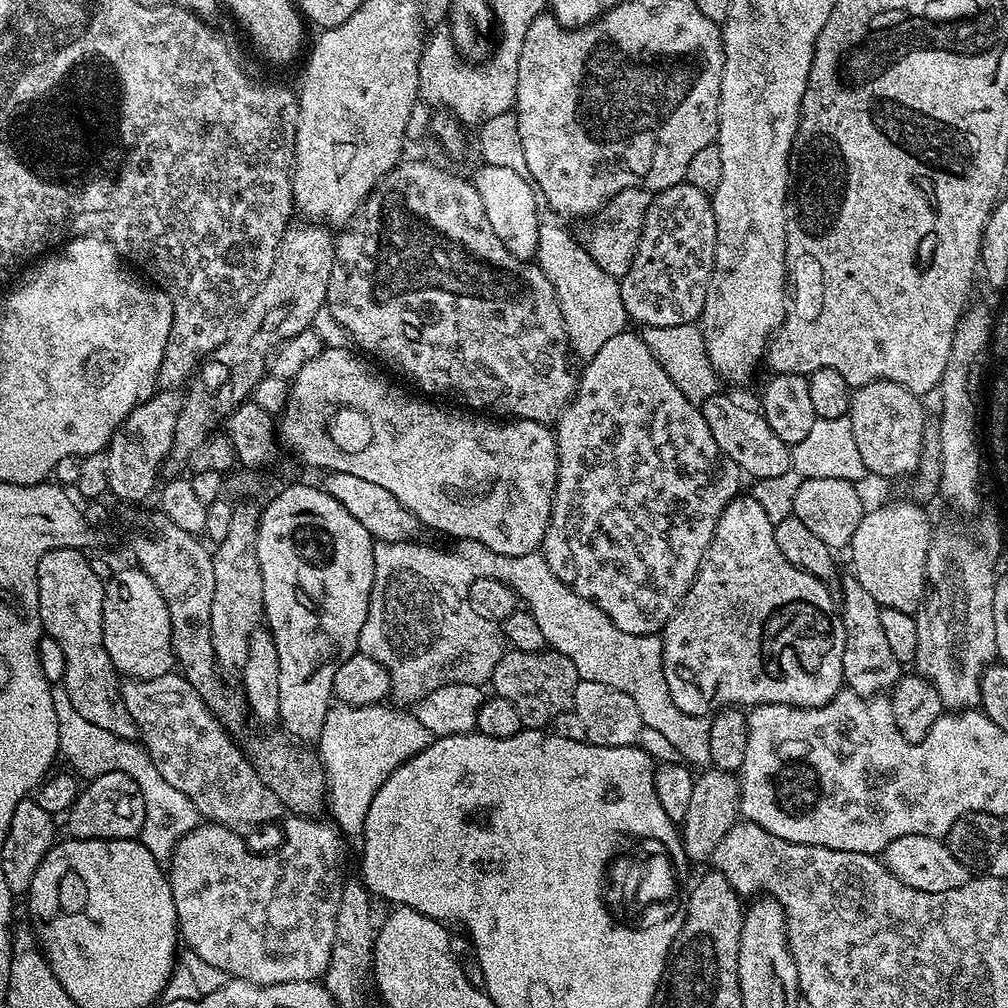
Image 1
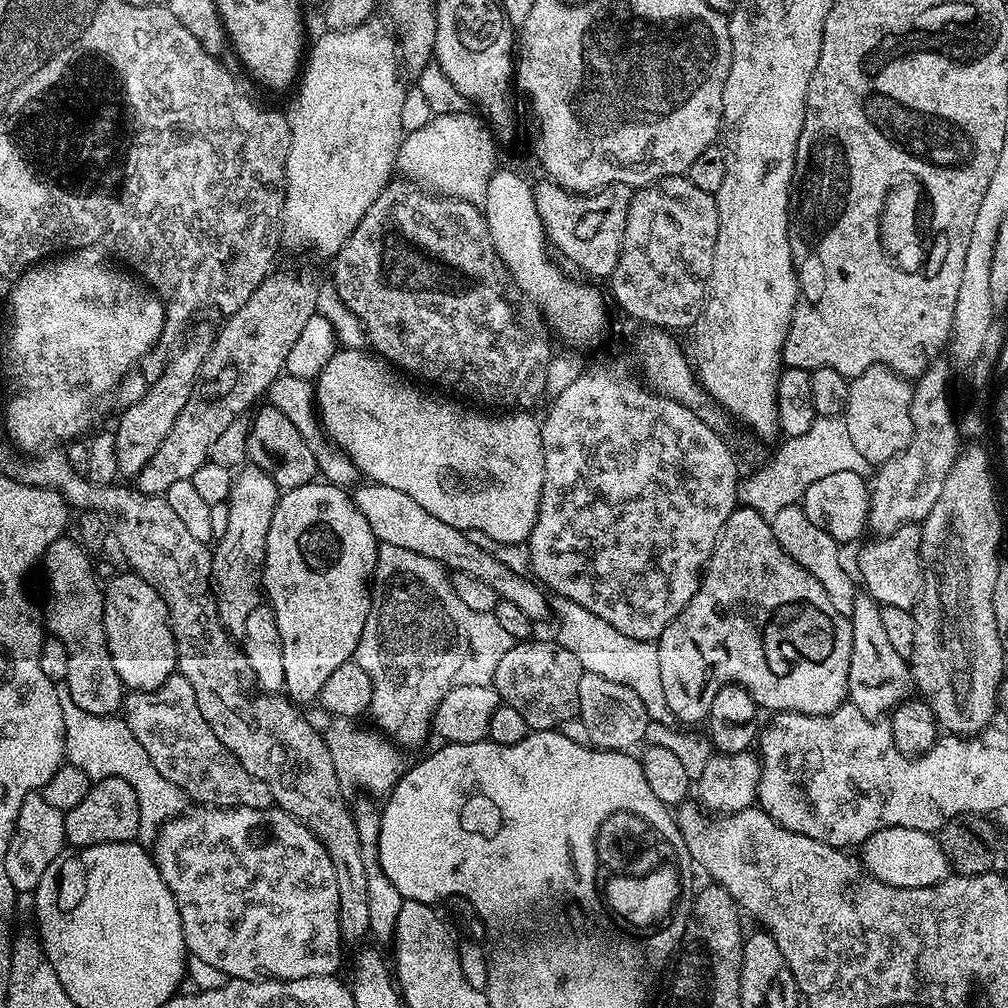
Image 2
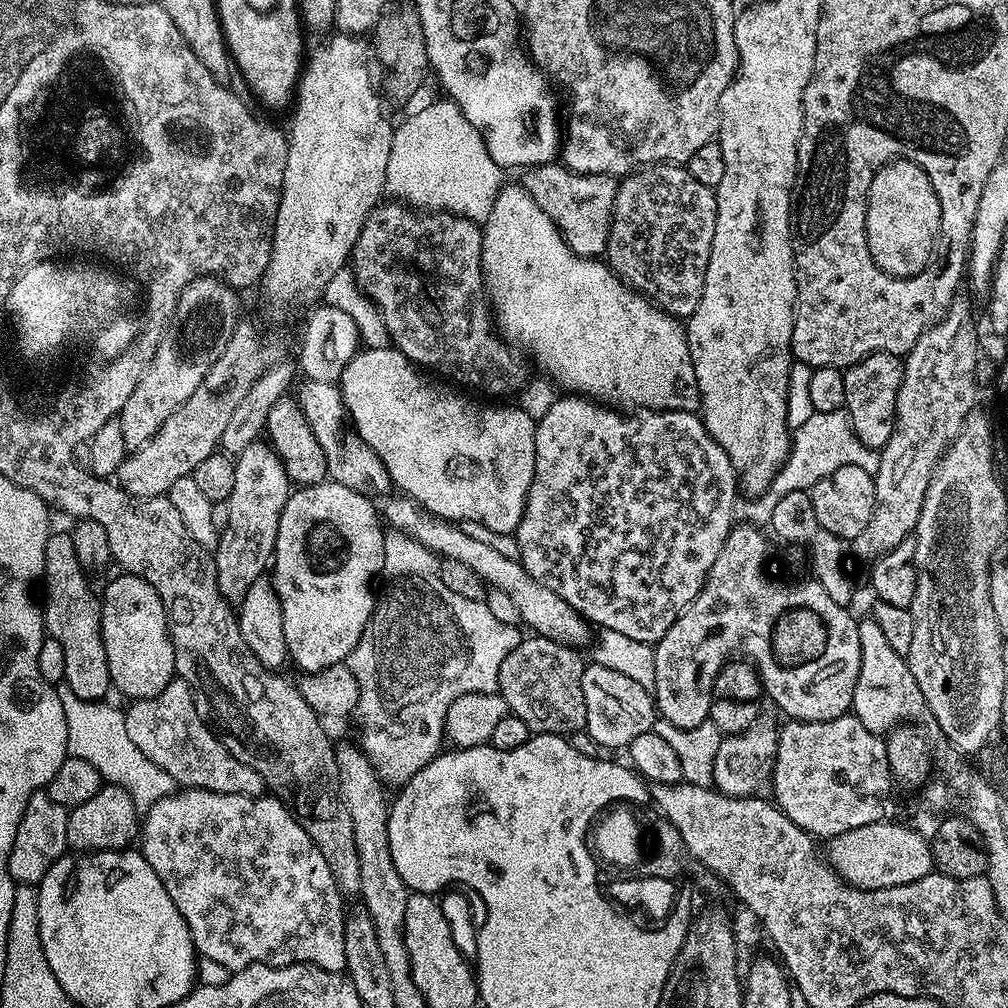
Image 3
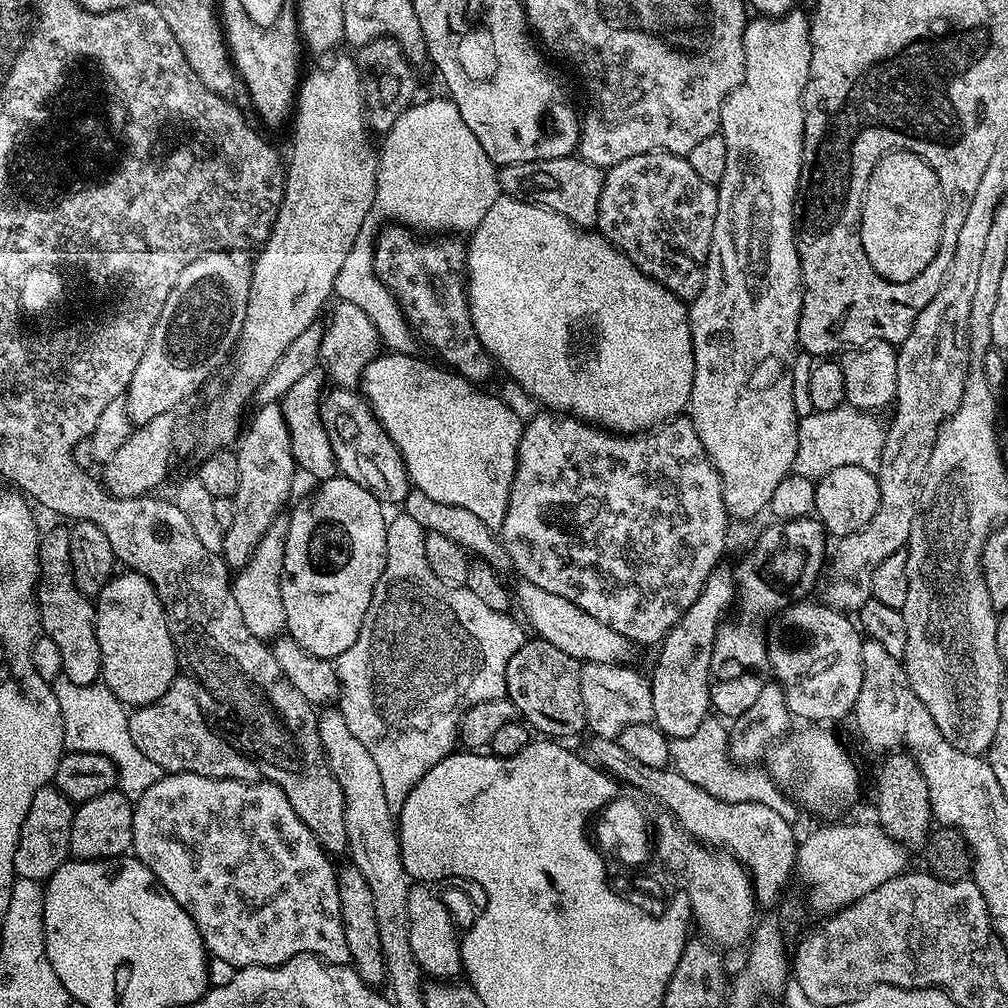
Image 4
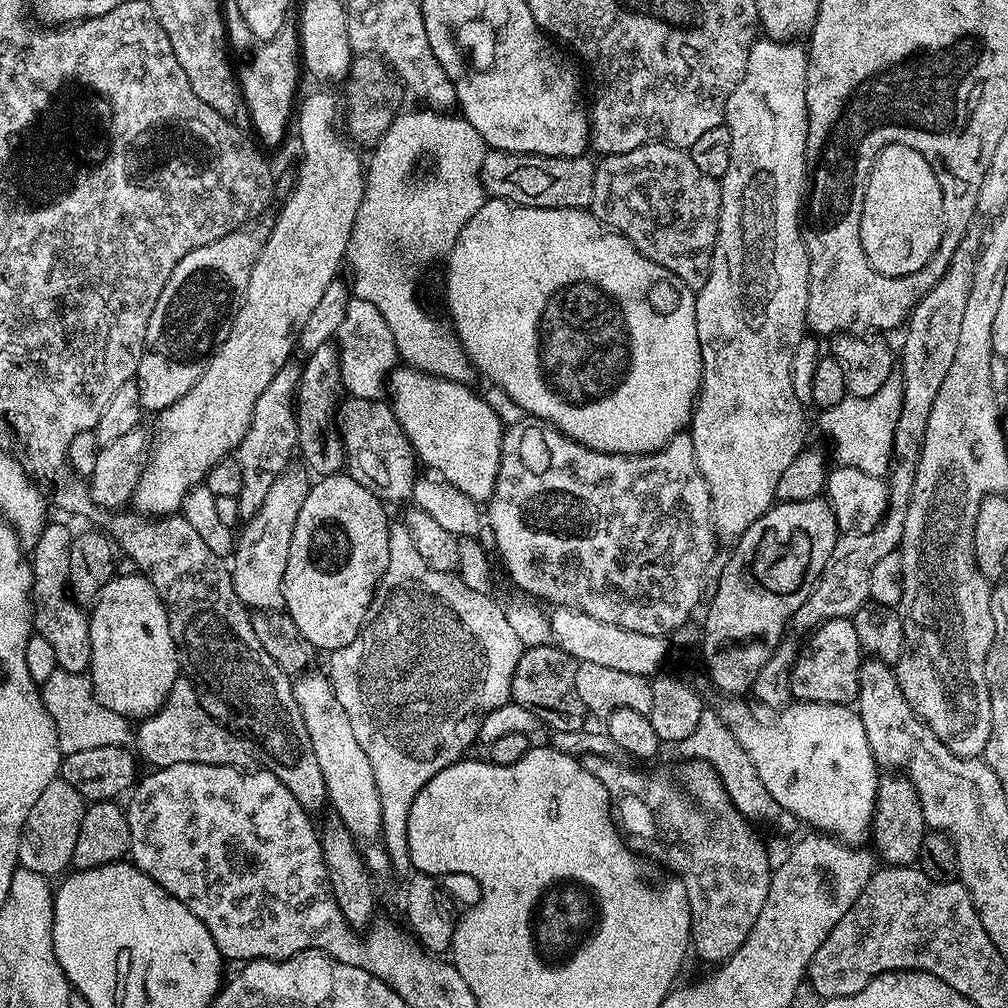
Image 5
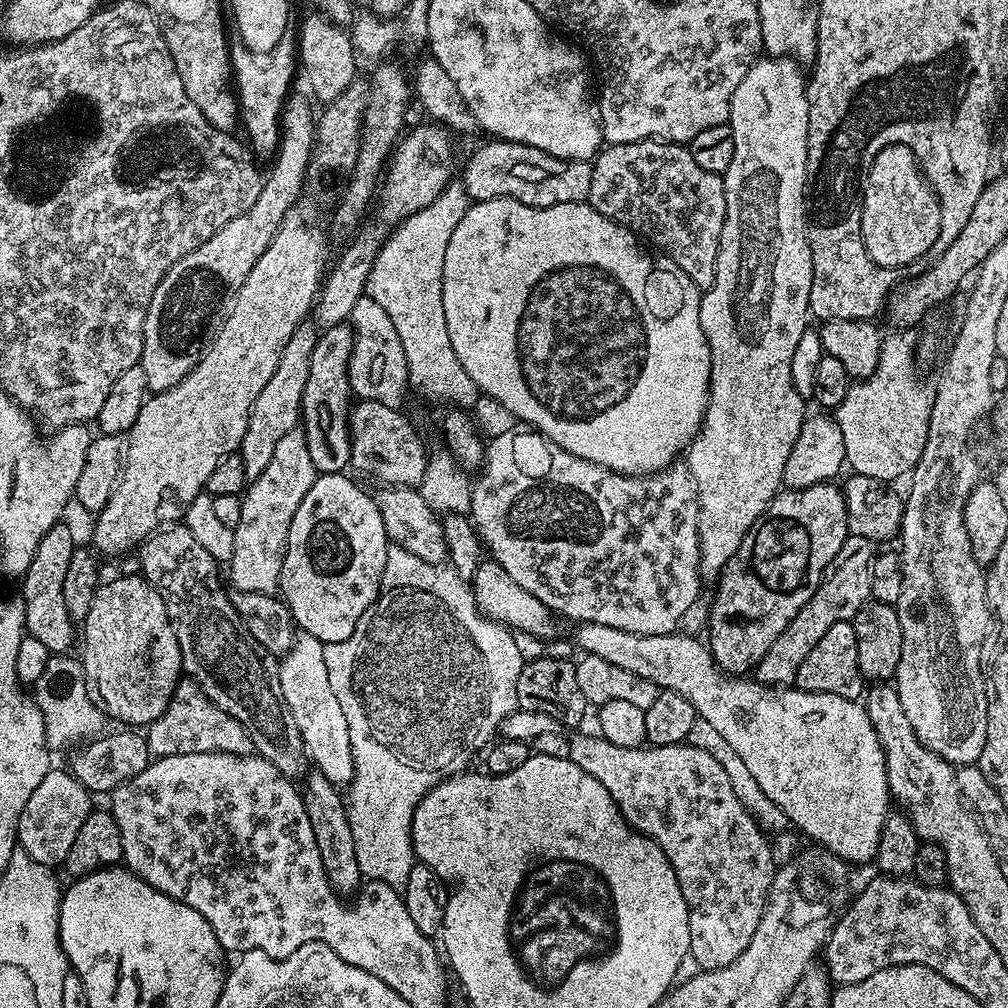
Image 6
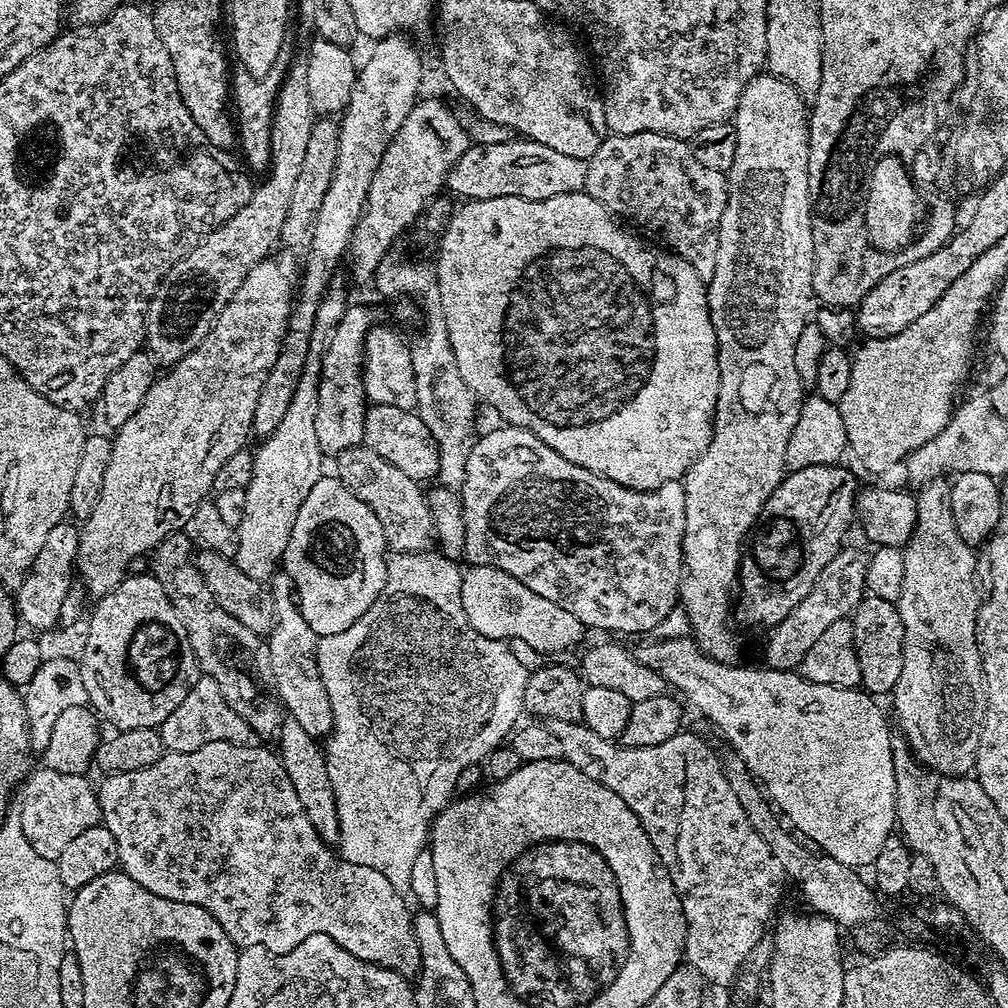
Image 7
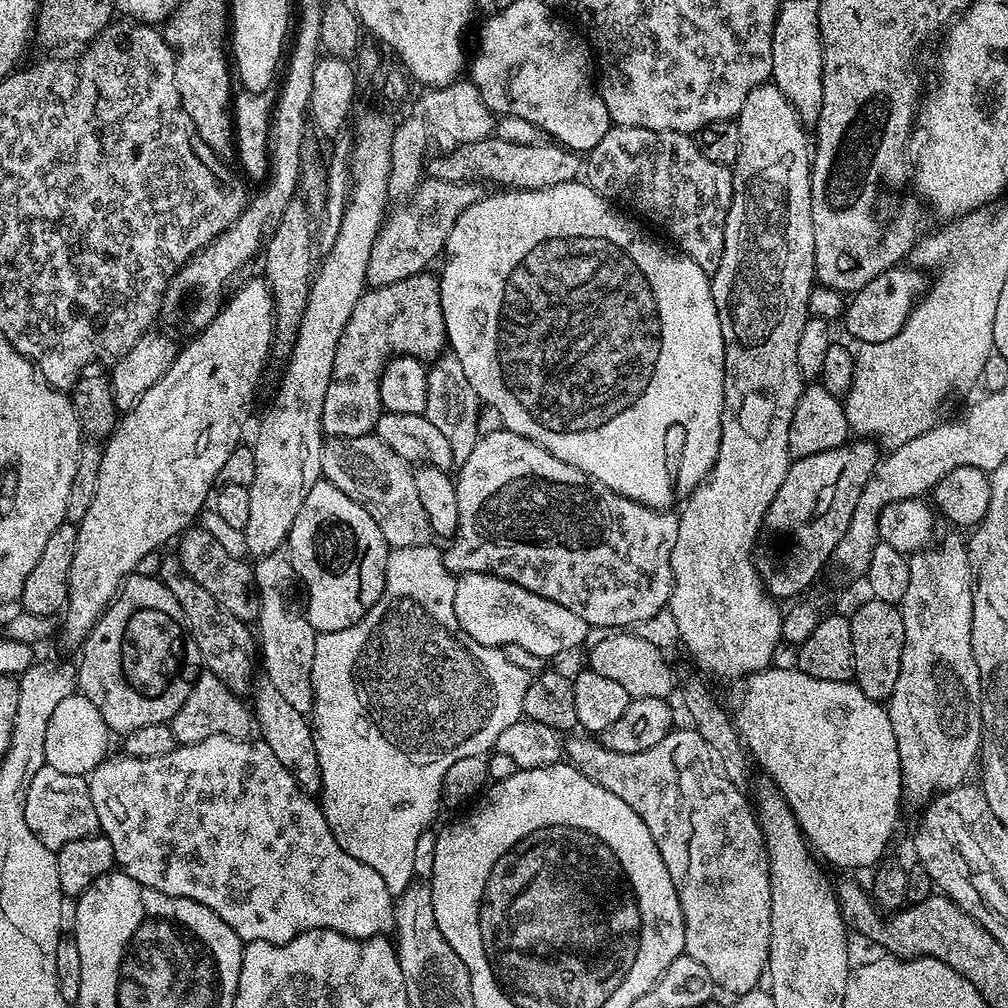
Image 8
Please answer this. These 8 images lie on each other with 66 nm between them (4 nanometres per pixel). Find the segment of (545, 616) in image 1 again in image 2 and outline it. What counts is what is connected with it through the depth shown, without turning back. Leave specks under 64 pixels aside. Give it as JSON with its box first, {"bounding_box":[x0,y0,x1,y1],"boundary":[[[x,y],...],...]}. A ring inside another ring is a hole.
{"bounding_box":[550,598,673,725],"boundary":[[[556,598],[551,601],[550,608],[554,616],[560,619],[560,629],[554,633],[556,643],[566,646],[566,650],[578,658],[585,672],[610,678],[610,682],[622,682],[622,686],[630,686],[630,690],[642,698],[642,706],[646,706],[649,721],[657,720],[669,725],[673,723],[670,706],[666,706],[666,693],[662,691],[658,650],[653,641],[626,638],[622,630],[614,630],[610,622],[602,622],[602,618],[590,614],[586,606],[578,606],[578,602]]]}

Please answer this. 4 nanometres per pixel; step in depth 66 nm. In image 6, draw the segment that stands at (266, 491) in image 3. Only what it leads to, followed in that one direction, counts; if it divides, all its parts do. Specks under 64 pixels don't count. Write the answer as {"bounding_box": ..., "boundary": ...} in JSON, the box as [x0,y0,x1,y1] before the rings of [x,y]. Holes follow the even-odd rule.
{"bounding_box":[238,318,317,481],"boundary":[[[305,318],[296,327],[294,334],[290,334],[290,342],[286,342],[286,350],[282,350],[282,358],[278,358],[278,366],[274,374],[270,374],[270,382],[266,382],[266,386],[262,386],[262,394],[254,398],[248,429],[238,449],[249,481],[258,479],[262,470],[270,466],[270,458],[274,458],[278,442],[282,442],[288,432],[297,431],[302,418],[300,403],[306,390],[306,378],[310,378],[310,357],[314,355],[317,335],[316,325],[311,319]]]}

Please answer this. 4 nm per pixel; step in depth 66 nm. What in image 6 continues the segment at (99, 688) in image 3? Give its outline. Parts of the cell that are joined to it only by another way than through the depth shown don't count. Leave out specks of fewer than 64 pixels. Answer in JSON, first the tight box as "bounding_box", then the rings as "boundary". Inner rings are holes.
{"bounding_box":[22,523,78,654],"boundary":[[[67,523],[55,524],[46,530],[46,538],[38,542],[38,550],[34,550],[34,562],[30,562],[30,570],[22,578],[24,592],[24,626],[29,637],[38,639],[51,654],[64,654],[72,643],[77,643],[78,628],[72,625],[72,616],[68,613],[69,597],[63,594],[63,582],[66,570],[69,569],[71,556],[78,547],[78,541],[72,537]]]}

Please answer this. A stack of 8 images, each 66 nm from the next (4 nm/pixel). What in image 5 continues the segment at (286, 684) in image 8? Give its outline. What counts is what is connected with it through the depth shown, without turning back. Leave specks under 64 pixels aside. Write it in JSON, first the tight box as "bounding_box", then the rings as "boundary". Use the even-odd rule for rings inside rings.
{"bounding_box":[292,674,390,878],"boundary":[[[324,674],[308,675],[301,675],[293,683],[292,689],[298,710],[302,710],[302,720],[306,722],[306,734],[310,734],[314,758],[318,758],[318,766],[322,769],[328,804],[336,811],[333,813],[344,823],[346,830],[350,830],[358,850],[364,855],[368,871],[373,877],[380,878],[390,872],[390,861],[388,853],[384,851],[382,810],[374,782],[374,770],[370,770],[370,760],[366,758],[362,746],[358,746],[358,738],[354,738],[350,718],[346,718],[346,710],[342,710],[342,702],[338,702],[331,680]]]}

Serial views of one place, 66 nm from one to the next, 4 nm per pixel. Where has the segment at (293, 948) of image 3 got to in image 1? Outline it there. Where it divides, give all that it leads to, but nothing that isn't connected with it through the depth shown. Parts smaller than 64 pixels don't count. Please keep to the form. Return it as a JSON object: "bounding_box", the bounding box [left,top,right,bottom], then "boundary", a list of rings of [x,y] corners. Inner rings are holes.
{"bounding_box":[166,815,345,984],"boundary":[[[289,815],[283,821],[284,824],[284,845],[277,852],[269,856],[259,856],[251,852],[244,845],[244,840],[239,831],[235,828],[228,828],[225,824],[214,824],[201,822],[190,834],[186,834],[178,842],[178,846],[172,852],[172,858],[166,868],[166,875],[172,893],[174,894],[174,910],[176,911],[176,927],[181,941],[184,940],[186,948],[198,954],[198,958],[216,966],[219,970],[234,980],[245,980],[251,984],[285,984],[286,982],[302,982],[303,980],[319,981],[330,962],[330,950],[334,946],[334,922],[338,914],[338,898],[342,898],[344,889],[345,873],[340,873],[340,855],[344,848],[340,845],[341,833],[331,823],[323,824],[323,819],[309,818],[307,816]]]}

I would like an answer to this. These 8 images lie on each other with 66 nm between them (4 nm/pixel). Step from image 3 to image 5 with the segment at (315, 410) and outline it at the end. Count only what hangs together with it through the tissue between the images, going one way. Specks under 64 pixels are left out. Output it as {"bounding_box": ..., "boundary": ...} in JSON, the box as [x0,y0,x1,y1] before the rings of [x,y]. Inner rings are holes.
{"bounding_box":[336,396,418,502],"boundary":[[[348,396],[341,399],[336,409],[336,427],[340,429],[340,438],[344,442],[344,455],[346,457],[346,472],[370,494],[374,494],[380,500],[391,502],[391,500],[405,500],[411,497],[414,486],[418,479],[418,461],[416,451],[412,449],[411,442],[406,438],[395,414],[392,412],[391,403],[383,399],[367,400],[357,396]]]}

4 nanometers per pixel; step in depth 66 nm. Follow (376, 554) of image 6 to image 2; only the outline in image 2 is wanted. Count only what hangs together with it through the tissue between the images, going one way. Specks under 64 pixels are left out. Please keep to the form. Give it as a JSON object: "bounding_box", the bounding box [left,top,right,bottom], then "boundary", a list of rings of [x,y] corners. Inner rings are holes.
{"bounding_box":[262,482,378,706],"boundary":[[[313,482],[306,486],[289,488],[280,497],[274,510],[274,518],[270,518],[270,534],[266,534],[266,558],[264,559],[264,578],[262,592],[267,603],[274,610],[274,618],[278,622],[278,634],[282,638],[282,666],[286,669],[284,692],[289,700],[297,706],[305,706],[319,697],[322,686],[326,686],[326,678],[338,670],[338,666],[349,663],[355,657],[358,638],[362,638],[362,626],[366,626],[368,611],[372,605],[369,584],[376,570],[376,549],[378,541],[370,530],[370,522],[362,516],[362,510],[352,500],[351,495],[337,484]]]}

